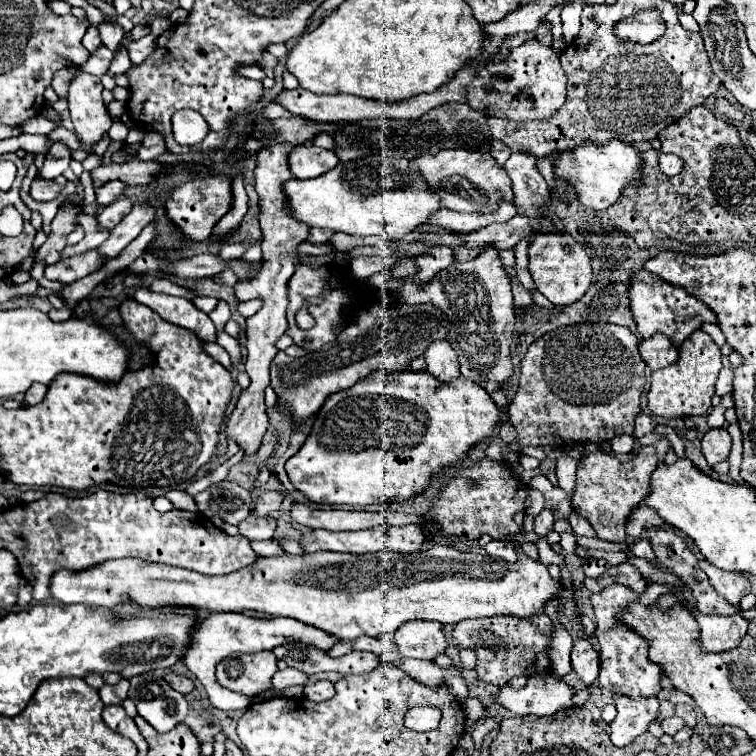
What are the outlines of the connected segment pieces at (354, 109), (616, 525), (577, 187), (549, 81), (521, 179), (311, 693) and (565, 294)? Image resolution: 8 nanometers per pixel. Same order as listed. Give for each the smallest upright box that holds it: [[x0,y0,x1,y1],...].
[[273,66,479,122],[571,446,659,543],[553,140,641,210],[467,40,567,120],[505,154,551,220],[303,681,335,702],[529,232,593,306]]

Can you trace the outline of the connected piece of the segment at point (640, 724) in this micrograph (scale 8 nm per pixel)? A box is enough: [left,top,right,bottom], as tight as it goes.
[609,696,659,748]

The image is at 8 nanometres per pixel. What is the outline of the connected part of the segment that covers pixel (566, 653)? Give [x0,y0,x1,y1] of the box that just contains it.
[547,604,573,674]

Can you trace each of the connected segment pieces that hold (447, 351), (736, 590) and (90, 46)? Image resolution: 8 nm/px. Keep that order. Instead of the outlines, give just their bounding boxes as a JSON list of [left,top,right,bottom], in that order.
[[425,342,459,384],[699,560,751,606],[83,28,101,52]]

